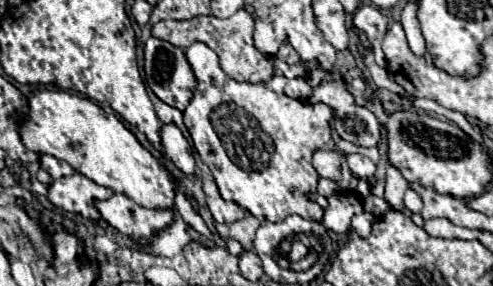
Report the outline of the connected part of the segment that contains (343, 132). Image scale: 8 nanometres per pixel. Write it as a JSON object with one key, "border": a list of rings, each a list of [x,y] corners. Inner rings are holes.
{"border":[[[341,76],[319,84],[309,96],[309,104],[325,102],[333,110],[333,128],[343,140],[357,146],[377,146],[381,124],[371,110],[359,106]]]}

